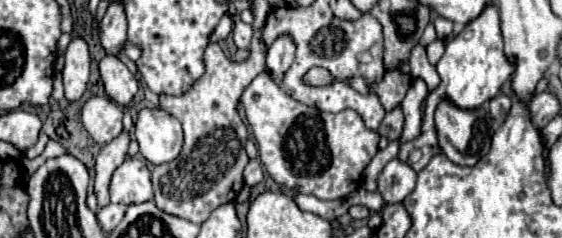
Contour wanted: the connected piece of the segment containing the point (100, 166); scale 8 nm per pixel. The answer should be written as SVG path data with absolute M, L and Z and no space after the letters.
M122 133L120 137L116 137L116 139L110 141L108 145L104 145L102 151L100 151L100 155L96 157L94 193L96 193L96 197L98 197L98 207L106 207L106 205L110 203L110 197L108 197L110 177L112 177L114 169L116 169L118 165L122 165L122 161L126 159L128 143L130 143L128 133Z

